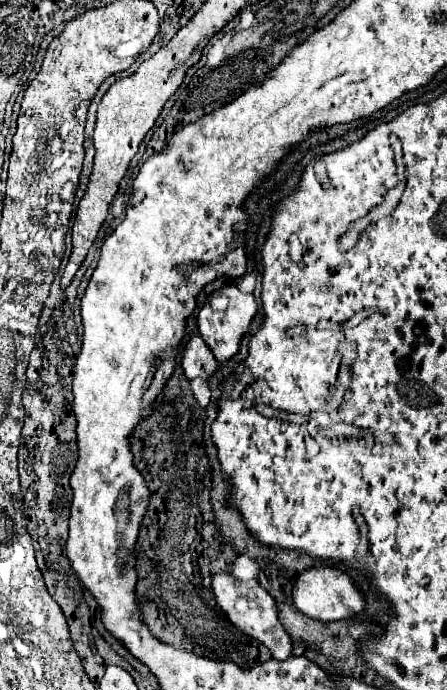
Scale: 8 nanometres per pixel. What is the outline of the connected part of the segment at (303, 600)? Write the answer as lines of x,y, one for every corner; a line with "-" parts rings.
321,566
321,568
305,570
297,578
297,582
293,586
293,604
307,618
333,622
333,620
343,620
343,618
349,618
351,614
361,612
363,610
363,596
357,592
349,574
335,570
335,568

